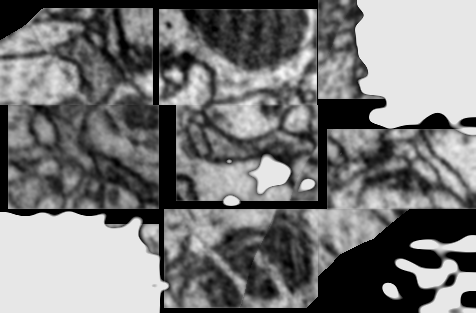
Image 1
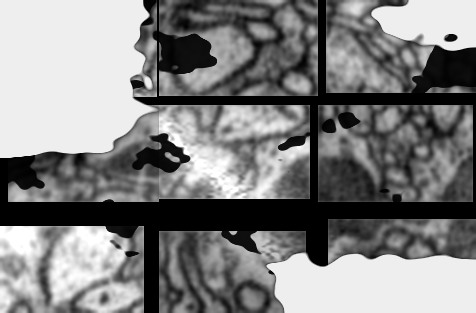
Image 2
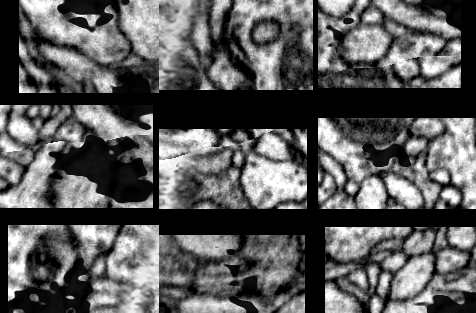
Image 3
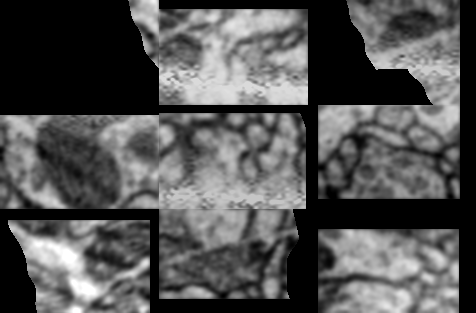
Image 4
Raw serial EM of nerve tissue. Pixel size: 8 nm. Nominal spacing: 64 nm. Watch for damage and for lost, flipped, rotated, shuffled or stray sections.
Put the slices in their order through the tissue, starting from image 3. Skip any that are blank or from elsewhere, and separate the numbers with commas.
3, 2, 1, 4

